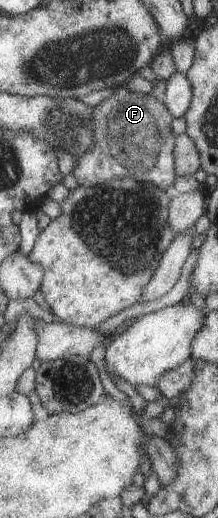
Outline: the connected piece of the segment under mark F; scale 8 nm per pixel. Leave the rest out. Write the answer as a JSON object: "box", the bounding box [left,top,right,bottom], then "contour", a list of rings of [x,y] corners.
{"box":[73,87,175,190],"contour":[[[127,87],[101,88],[79,97],[82,104],[94,107],[93,124],[95,143],[89,152],[77,160],[73,175],[81,186],[107,185],[111,179],[131,177],[157,188],[173,190],[175,170],[175,145],[173,130],[175,118],[164,100],[136,93]]]}

